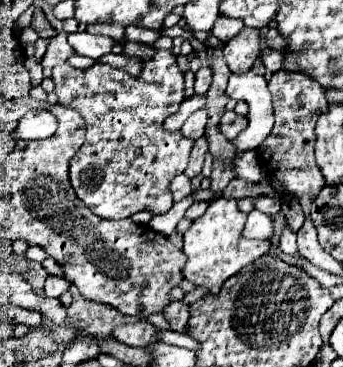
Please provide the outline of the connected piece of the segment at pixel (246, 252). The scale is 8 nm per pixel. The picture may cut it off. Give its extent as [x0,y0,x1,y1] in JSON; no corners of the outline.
[182,197,270,295]

